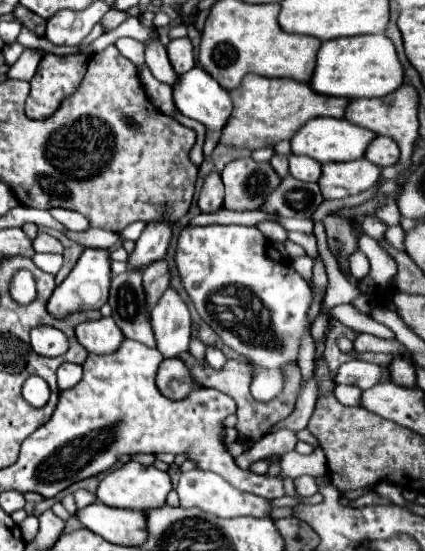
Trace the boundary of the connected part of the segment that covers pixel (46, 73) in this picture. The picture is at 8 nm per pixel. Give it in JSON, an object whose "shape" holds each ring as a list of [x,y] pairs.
{"shape":[[[46,55],[42,57],[36,75],[30,81],[30,95],[26,99],[26,115],[30,119],[46,119],[50,117],[60,101],[66,99],[66,95],[74,93],[74,89],[80,85],[84,73],[86,73],[86,63],[88,59],[84,55],[68,55],[68,57],[60,57],[60,55]]]}

